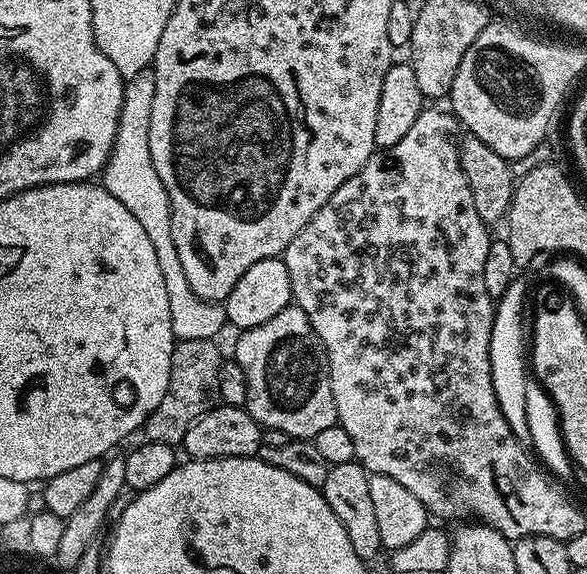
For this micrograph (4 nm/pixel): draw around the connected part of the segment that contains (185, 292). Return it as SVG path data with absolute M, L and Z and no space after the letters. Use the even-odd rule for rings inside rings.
M153 68L145 69L129 78L122 87L122 106L116 139L112 143L110 158L100 174L101 185L140 222L152 248L156 250L156 263L160 263L160 271L164 274L164 287L168 290L168 311L172 311L172 331L178 341L188 339L214 339L222 328L227 328L225 304L205 301L188 287L188 279L184 279L184 271L180 267L180 255L176 255L176 247L172 243L172 215L168 191L164 191L164 183L160 183L160 175L156 175L156 167L152 163L152 151L148 151L148 123L152 119L152 99L156 96L156 79Z

